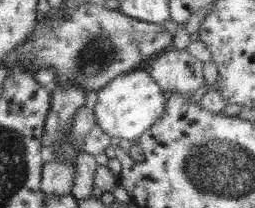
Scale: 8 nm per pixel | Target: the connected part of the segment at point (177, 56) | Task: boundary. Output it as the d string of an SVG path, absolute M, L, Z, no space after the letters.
M171 47L147 62L143 69L163 92L192 96L201 88L211 90L204 79L203 64L187 50Z

